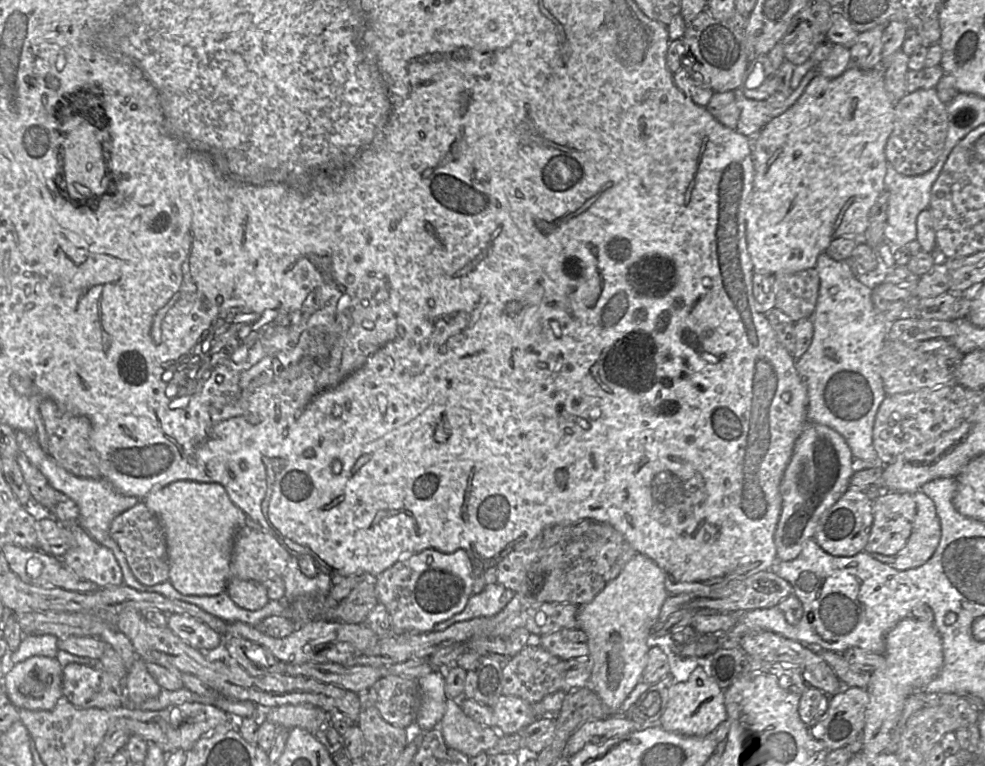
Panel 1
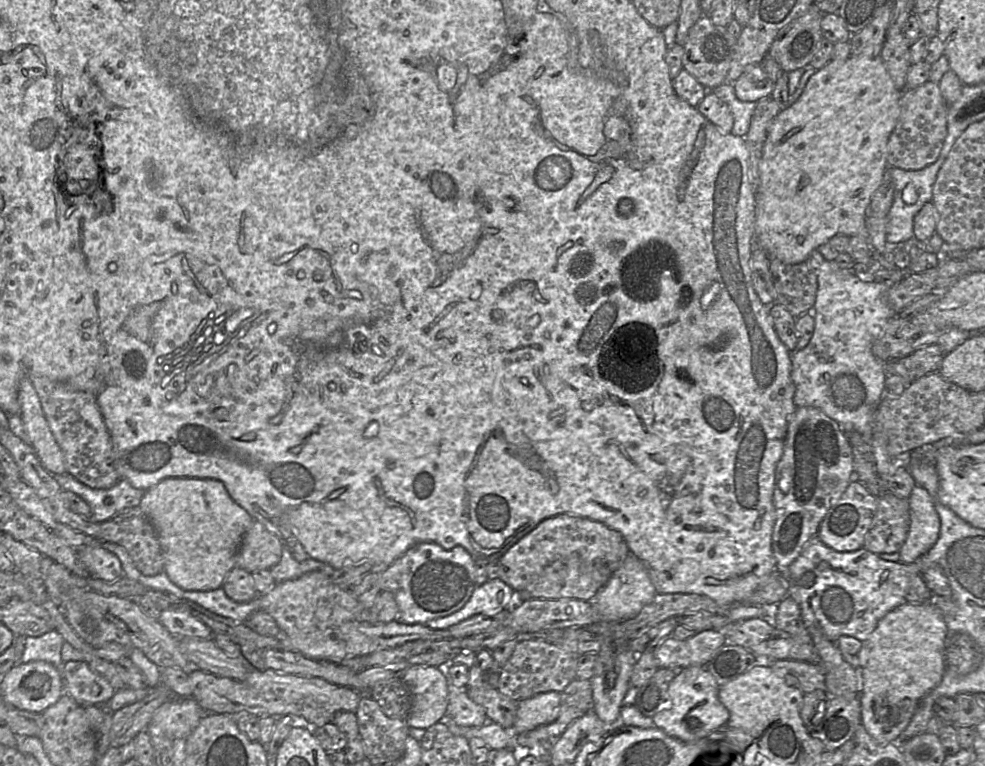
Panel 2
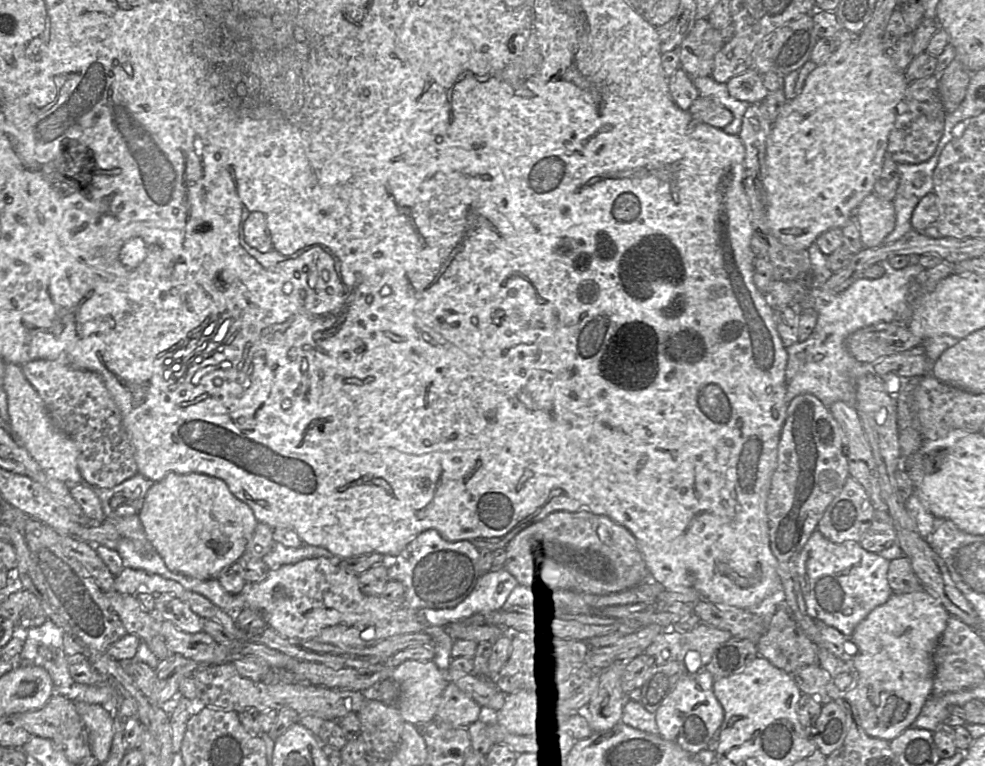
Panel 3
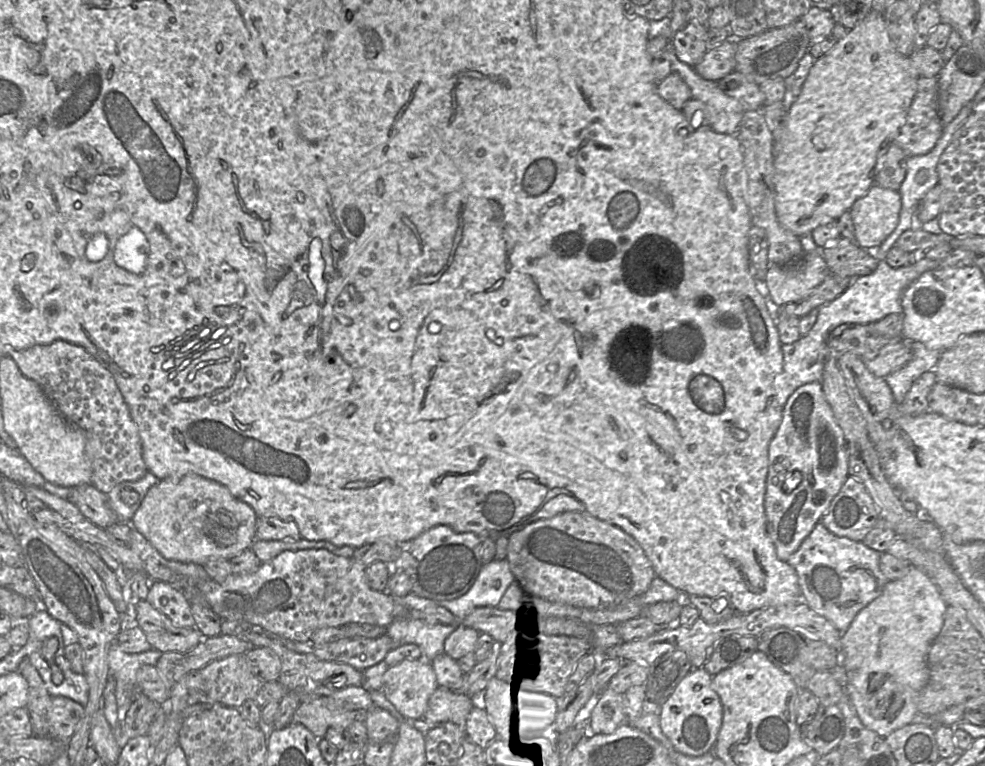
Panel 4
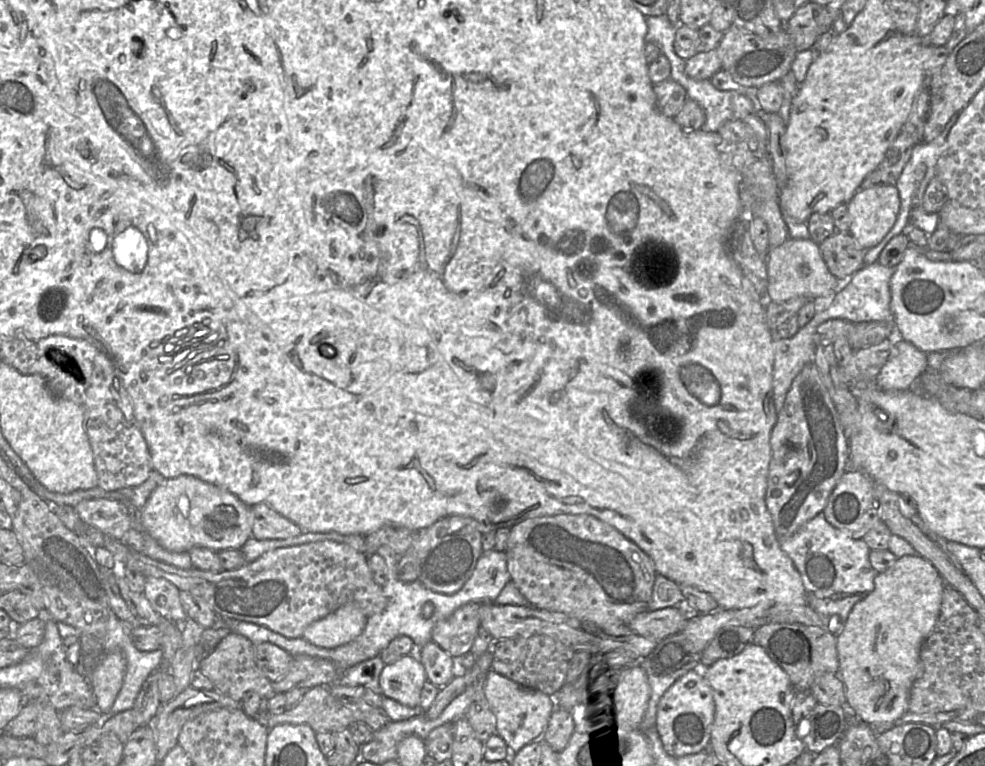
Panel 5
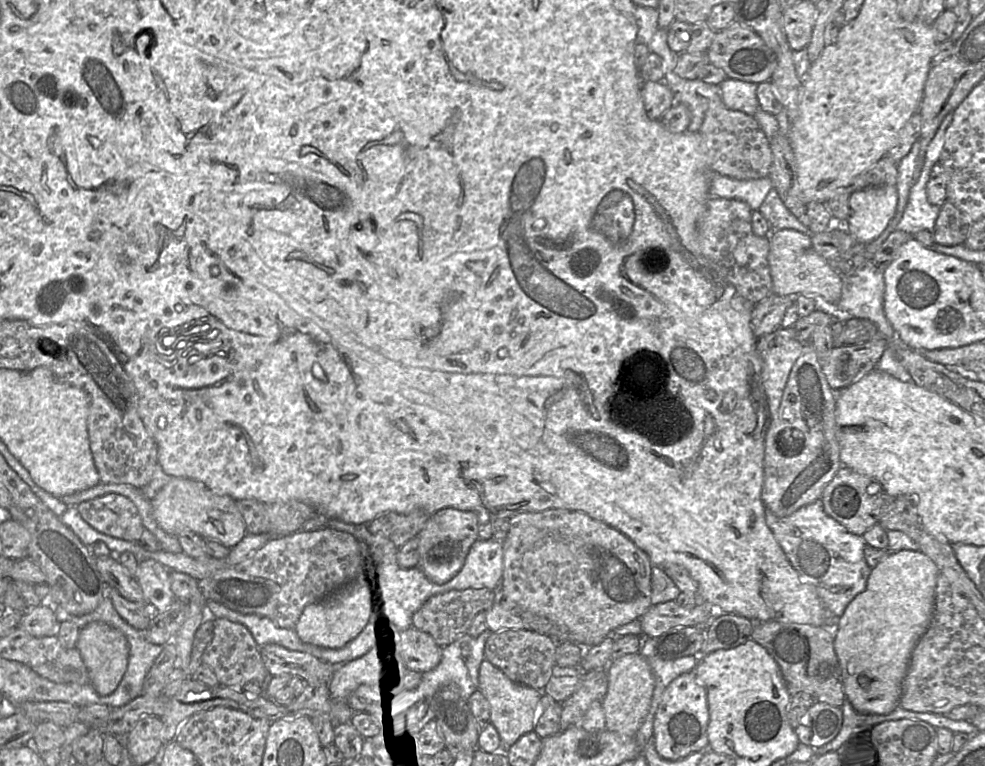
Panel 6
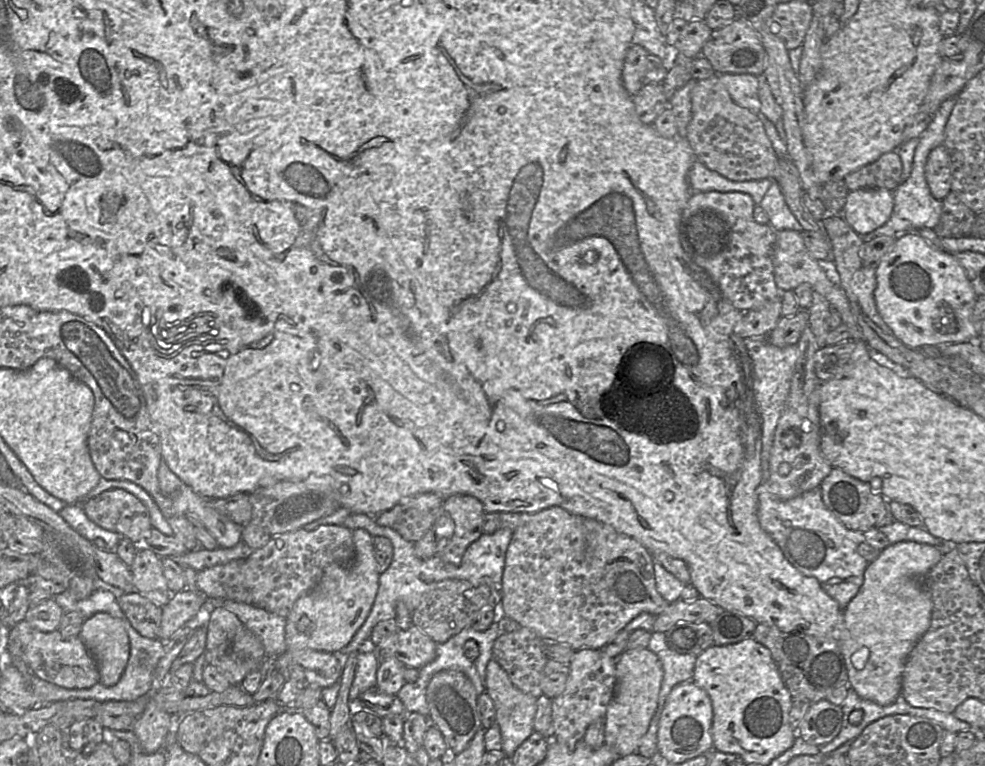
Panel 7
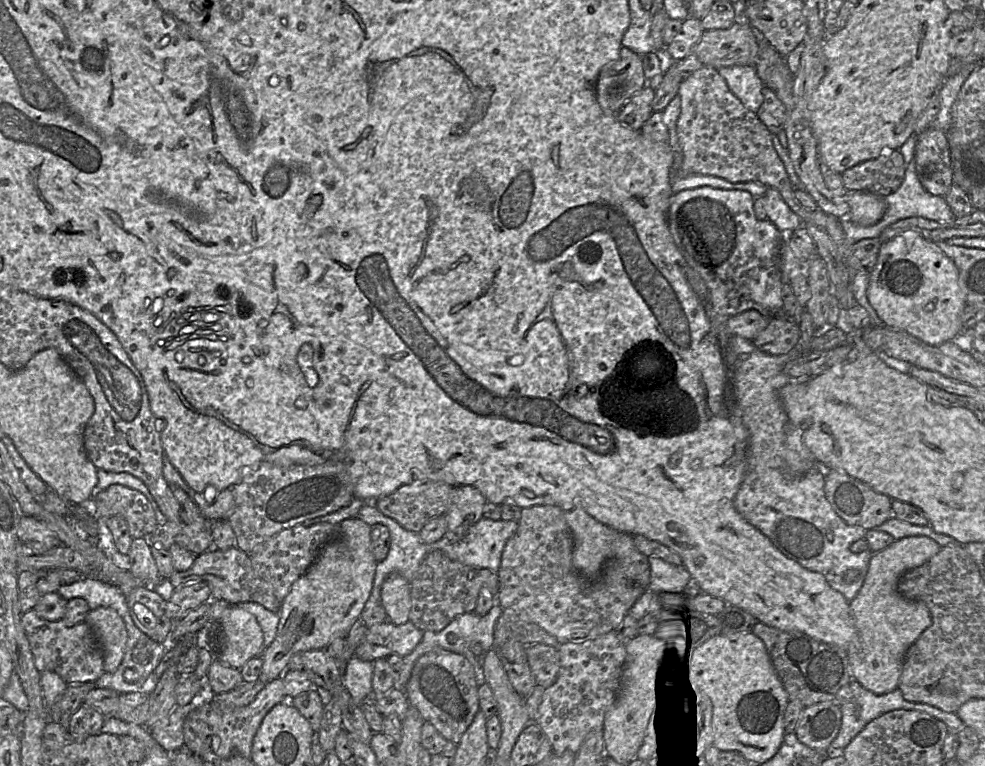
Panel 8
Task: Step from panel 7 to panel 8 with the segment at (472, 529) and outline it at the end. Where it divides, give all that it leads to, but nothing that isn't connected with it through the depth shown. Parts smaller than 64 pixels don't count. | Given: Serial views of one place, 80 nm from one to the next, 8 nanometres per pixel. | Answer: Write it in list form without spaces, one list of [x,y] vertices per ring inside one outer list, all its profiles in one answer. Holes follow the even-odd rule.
[[[472,485],[455,487],[450,505],[443,514],[447,524],[444,536],[451,542],[462,539],[469,528],[482,519],[486,502],[483,494]]]

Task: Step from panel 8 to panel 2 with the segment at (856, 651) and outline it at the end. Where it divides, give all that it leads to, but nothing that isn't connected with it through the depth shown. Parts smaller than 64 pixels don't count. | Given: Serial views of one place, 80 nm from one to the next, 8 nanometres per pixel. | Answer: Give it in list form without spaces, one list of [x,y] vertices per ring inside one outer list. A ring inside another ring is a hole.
[[[905,603],[885,615],[867,640],[862,642],[860,651],[862,691],[861,722],[878,744],[899,742],[900,734],[910,723],[919,702],[934,689],[945,673],[945,647],[948,629],[943,613],[933,603]]]

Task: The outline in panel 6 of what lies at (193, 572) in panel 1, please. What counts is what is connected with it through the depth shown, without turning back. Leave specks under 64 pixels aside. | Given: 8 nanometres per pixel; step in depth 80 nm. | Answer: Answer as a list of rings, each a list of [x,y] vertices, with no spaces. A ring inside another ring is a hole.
[[[172,478],[151,500],[151,506],[153,517],[159,527],[176,537],[184,531],[191,531],[205,540],[213,539],[232,549],[247,534],[236,500],[218,495],[203,483],[192,479]]]

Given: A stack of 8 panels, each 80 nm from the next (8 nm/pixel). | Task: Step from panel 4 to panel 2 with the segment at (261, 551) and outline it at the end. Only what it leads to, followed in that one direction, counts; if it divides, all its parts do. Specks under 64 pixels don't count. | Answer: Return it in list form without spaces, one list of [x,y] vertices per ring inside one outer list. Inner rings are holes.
[[[285,545],[279,563],[270,569],[270,572],[277,583],[297,579],[311,571],[321,571],[330,577],[335,569],[330,565],[313,558],[298,562]]]

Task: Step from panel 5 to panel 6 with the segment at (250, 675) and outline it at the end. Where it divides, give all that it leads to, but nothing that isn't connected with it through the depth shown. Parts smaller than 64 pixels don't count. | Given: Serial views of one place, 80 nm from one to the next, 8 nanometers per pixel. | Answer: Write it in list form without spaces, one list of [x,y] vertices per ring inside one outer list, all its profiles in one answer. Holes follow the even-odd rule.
[[[226,618],[213,619],[213,626],[213,639],[203,653],[201,659],[202,664],[212,669],[218,679],[220,686],[242,690],[245,684],[254,681],[261,685],[263,688],[263,693],[261,695],[264,695],[264,691],[270,676],[261,659],[259,647],[257,646],[250,632],[243,625],[231,622]]]

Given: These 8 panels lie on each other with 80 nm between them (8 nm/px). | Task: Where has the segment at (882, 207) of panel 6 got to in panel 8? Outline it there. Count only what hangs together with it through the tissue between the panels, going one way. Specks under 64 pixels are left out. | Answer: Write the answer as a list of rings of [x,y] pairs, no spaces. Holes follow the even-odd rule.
[[[864,191],[849,192],[848,204],[849,219],[864,227],[878,223],[887,210],[884,197]]]

